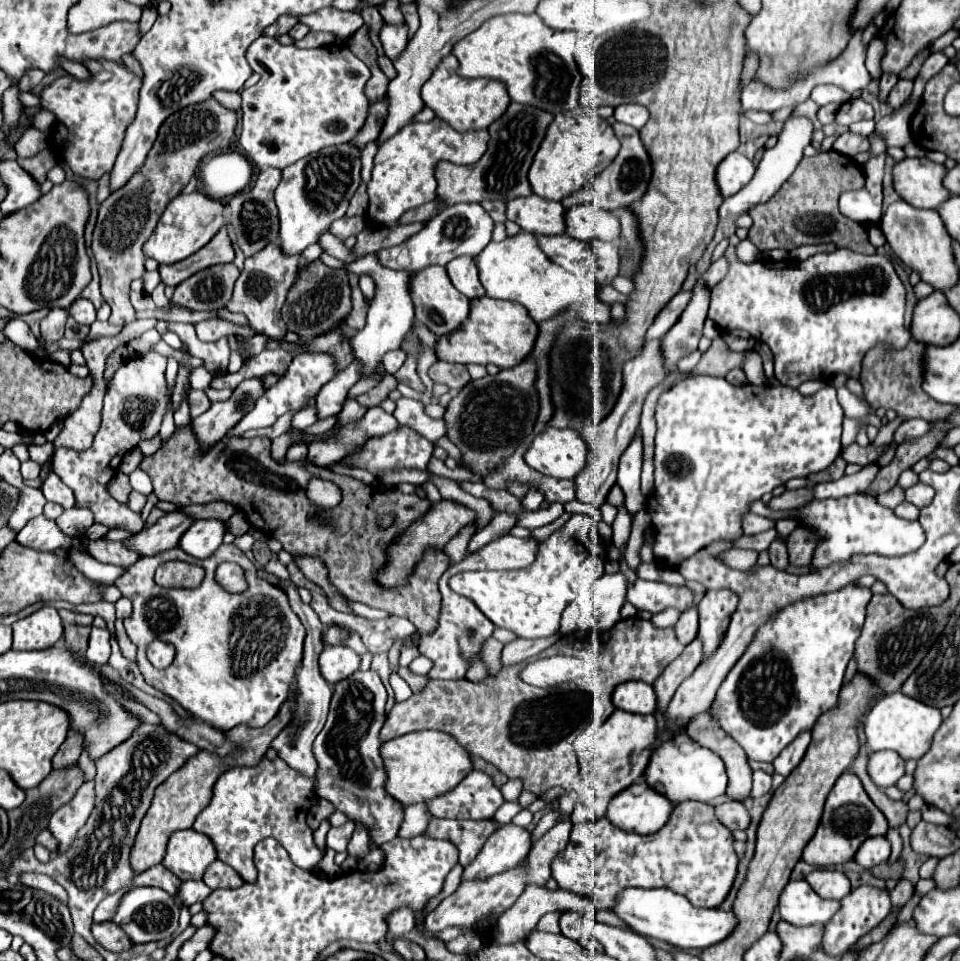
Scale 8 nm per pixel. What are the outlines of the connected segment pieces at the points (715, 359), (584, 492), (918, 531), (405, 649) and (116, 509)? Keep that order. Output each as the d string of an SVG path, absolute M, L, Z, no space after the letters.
M721 337L713 339L711 347L703 353L701 361L697 363L697 367L691 371L691 375L721 375L725 377L727 371L731 371L733 367L741 367L743 365L743 353L733 353L727 349L727 345L723 343Z
M661 339L657 341L649 341L645 343L645 347L641 349L641 353L627 361L623 367L623 391L619 395L619 401L615 405L615 409L603 419L603 423L599 425L599 439L597 439L597 455L593 459L593 463L589 463L577 477L575 477L575 485L577 485L577 499L581 503L589 503L597 509L601 509L601 505L607 499L609 489L615 485L617 481L617 465L619 465L619 457L623 455L623 451L629 447L637 427L639 427L639 417L641 417L641 407L643 401L647 397L647 393L657 387L671 371L665 369L665 361L661 361Z
M855 493L839 499L813 499L811 503L803 505L795 511L773 511L763 501L755 501L751 511L773 521L779 519L795 519L799 525L805 525L817 533L817 549L813 551L813 569L823 569L825 565L849 561L853 555L885 555L897 557L917 551L925 543L925 531L921 529L919 521L907 521L893 513L893 509L879 505L873 495Z
M403 643L401 657L399 657L399 667L407 667L417 655L419 655L419 651L417 651L415 643Z
M159 353L131 357L109 379L103 411L101 411L101 425L99 425L99 431L95 433L93 445L85 451L59 447L53 455L51 467L61 477L61 481L69 489L73 489L77 505L91 509L95 515L95 523L101 523L107 529L125 529L129 533L137 533L145 525L141 515L133 513L127 505L117 503L107 493L107 483L117 473L121 457L127 451L135 449L141 443L141 437L153 439L159 433L163 415L169 407L169 387L165 381L165 365L167 365L167 357Z

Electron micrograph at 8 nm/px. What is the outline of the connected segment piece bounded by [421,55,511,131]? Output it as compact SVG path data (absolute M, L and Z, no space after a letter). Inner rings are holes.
M447 55L437 65L431 79L421 89L423 103L435 111L435 115L447 121L457 131L487 129L495 119L499 119L511 103L507 89L497 79L467 79L457 73L457 57Z

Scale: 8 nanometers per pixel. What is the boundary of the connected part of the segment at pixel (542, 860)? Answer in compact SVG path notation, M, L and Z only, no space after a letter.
M570 820L559 822L559 825L555 825L553 829L549 829L535 845L533 849L529 851L529 857L525 861L525 865L517 865L515 869L509 869L506 872L499 873L499 875L493 875L489 879L481 879L481 881L461 881L461 885L457 887L457 891L449 897L445 897L439 907L435 911L431 911L425 921L423 921L423 927L425 931L429 933L437 933L437 931L443 931L447 927L459 927L463 933L469 933L473 931L473 927L487 919L489 915L495 915L495 923L491 927L485 927L481 929L485 939L487 939L487 945L495 945L493 943L493 935L497 931L497 919L509 909L513 907L513 903L521 897L521 893L525 891L527 885L537 885L537 887L543 887L549 877L551 877L551 861L553 857L557 857L557 853L561 853L565 849L565 845L569 843L569 836L572 830L572 823Z

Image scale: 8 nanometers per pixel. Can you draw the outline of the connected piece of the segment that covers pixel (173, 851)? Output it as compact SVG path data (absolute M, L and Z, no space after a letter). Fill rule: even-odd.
M193 829L177 831L169 837L163 865L181 881L201 879L205 869L217 859L217 851L209 837Z

